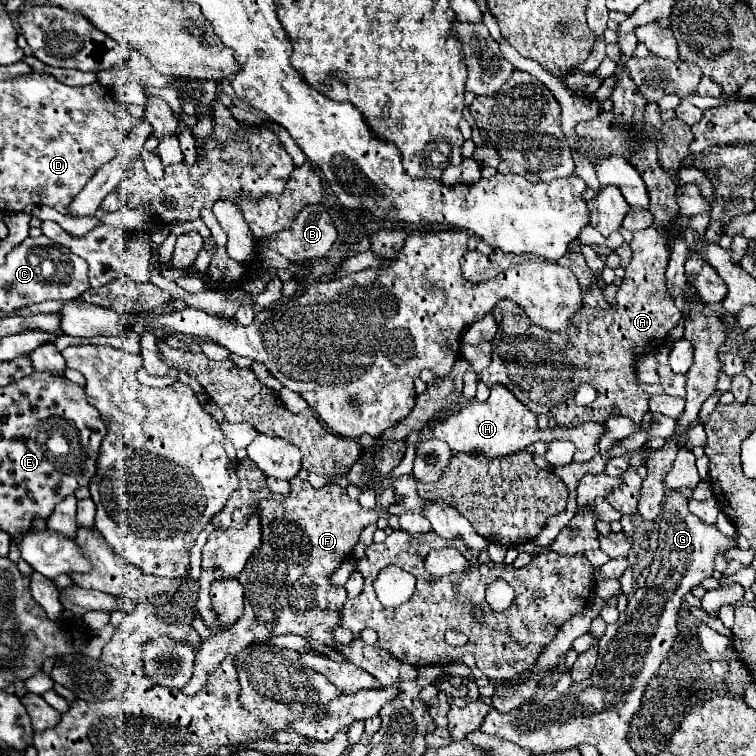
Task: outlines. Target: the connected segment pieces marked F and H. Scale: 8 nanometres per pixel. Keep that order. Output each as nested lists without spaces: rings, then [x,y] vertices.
[[[294,477],[290,485],[292,493],[288,497],[270,495],[258,505],[258,517],[262,523],[262,545],[252,553],[244,573],[240,573],[238,577],[238,581],[244,587],[244,605],[246,605],[244,615],[240,617],[240,621],[236,621],[236,625],[222,633],[212,635],[208,641],[202,643],[202,649],[198,651],[196,657],[192,679],[182,689],[186,695],[196,695],[206,685],[208,673],[216,669],[226,655],[234,655],[240,649],[258,641],[266,643],[278,635],[294,633],[300,637],[312,637],[328,649],[334,649],[338,645],[332,631],[340,627],[340,609],[346,603],[347,591],[344,587],[332,585],[330,575],[350,557],[352,547],[358,541],[358,535],[362,533],[364,527],[376,523],[378,513],[362,511],[358,501],[352,501],[346,495],[346,489],[342,489],[340,485],[324,485],[322,489],[314,489],[308,481],[302,481],[298,477]]]
[[[494,385],[490,387],[490,397],[486,403],[470,403],[460,413],[438,423],[434,427],[434,435],[446,441],[454,453],[480,453],[486,459],[496,459],[528,449],[540,439],[540,429],[536,425],[536,415],[522,405],[512,391],[508,391],[504,385]]]

